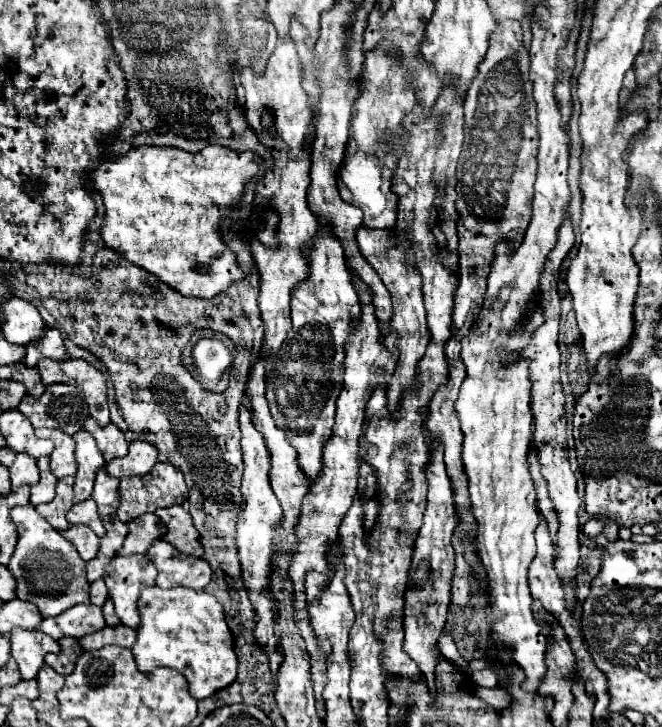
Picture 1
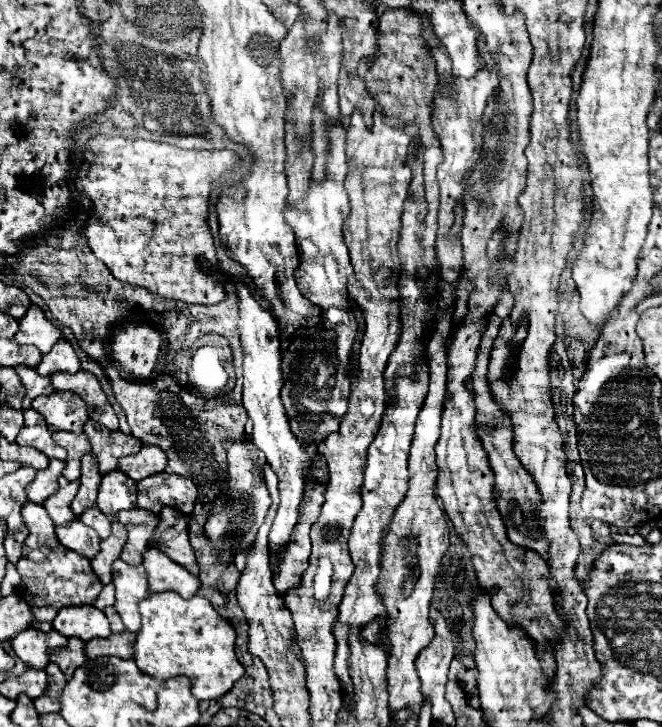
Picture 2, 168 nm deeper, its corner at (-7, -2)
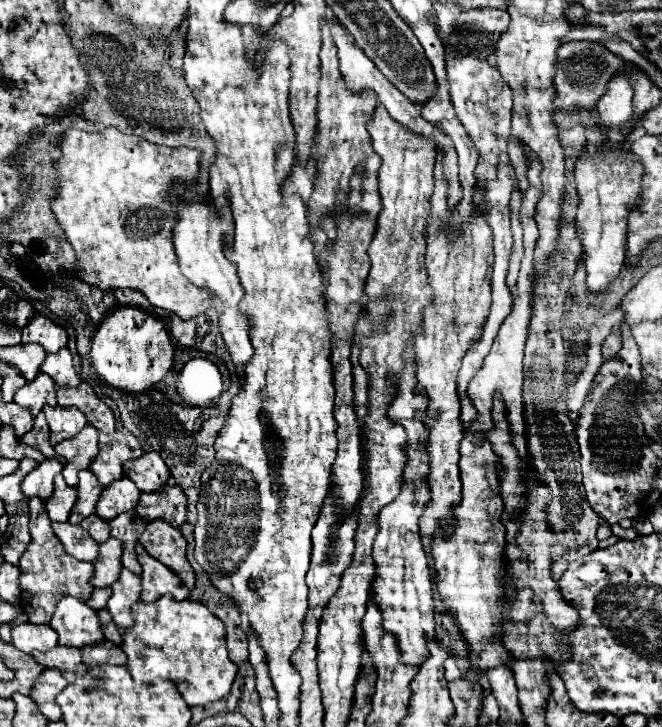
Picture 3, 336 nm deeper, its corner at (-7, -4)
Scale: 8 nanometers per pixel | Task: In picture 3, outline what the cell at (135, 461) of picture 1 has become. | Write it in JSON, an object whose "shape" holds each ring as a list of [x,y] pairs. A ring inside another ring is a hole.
{"shape":[[[147,452],[131,462],[123,464],[125,476],[131,478],[141,492],[151,492],[151,490],[161,490],[167,480],[169,480],[169,468],[161,460],[157,452]]]}

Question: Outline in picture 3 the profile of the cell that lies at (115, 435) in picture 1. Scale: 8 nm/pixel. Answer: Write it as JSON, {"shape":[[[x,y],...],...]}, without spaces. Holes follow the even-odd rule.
{"shape":[[[117,430],[113,434],[99,434],[99,454],[91,462],[89,470],[107,488],[111,482],[123,478],[123,462],[139,458],[143,448],[129,430]]]}

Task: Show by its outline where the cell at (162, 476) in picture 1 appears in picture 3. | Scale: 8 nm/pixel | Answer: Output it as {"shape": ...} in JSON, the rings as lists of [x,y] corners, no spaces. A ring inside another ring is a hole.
{"shape":[[[169,482],[161,492],[141,494],[141,500],[139,500],[135,512],[147,522],[165,520],[171,526],[179,528],[183,524],[183,520],[187,518],[185,504],[187,504],[187,498],[185,498],[183,490],[177,484]]]}

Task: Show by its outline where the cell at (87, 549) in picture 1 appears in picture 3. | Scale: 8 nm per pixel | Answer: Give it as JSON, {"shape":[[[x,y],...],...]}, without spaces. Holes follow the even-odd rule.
{"shape":[[[53,522],[53,530],[57,538],[63,542],[67,554],[71,554],[73,558],[87,562],[93,562],[97,558],[97,550],[99,550],[97,542],[79,524]]]}

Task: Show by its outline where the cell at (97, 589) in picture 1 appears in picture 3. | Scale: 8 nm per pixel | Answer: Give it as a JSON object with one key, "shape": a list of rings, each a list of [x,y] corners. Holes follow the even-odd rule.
{"shape":[[[95,588],[91,598],[87,600],[87,604],[93,608],[93,610],[103,610],[107,600],[111,598],[111,590],[109,588]]]}

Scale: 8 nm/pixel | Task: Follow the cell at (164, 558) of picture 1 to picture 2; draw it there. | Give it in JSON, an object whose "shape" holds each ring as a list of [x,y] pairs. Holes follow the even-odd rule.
{"shape":[[[149,548],[143,556],[143,566],[149,576],[149,588],[155,592],[173,590],[183,598],[191,598],[201,588],[199,576],[191,576],[181,564],[169,560],[167,554]]]}

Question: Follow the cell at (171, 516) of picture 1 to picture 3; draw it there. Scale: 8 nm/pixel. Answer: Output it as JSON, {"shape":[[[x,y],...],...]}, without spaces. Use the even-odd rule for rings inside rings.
{"shape":[[[163,520],[149,522],[145,532],[139,536],[139,542],[155,560],[173,570],[189,590],[195,588],[195,574],[185,558],[187,542],[179,528],[173,528]]]}

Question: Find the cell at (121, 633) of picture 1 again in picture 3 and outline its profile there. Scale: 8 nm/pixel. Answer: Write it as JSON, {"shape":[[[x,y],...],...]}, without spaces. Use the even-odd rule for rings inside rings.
{"shape":[[[105,644],[105,648],[109,650],[109,658],[107,658],[107,662],[109,662],[109,664],[127,666],[127,656],[123,654],[123,650],[121,650],[119,646],[113,646],[113,644]]]}

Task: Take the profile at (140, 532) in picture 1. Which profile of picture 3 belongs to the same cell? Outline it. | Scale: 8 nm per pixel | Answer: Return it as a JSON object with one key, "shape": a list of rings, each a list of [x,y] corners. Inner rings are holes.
{"shape":[[[123,512],[123,514],[115,516],[109,524],[111,524],[111,536],[119,538],[123,542],[123,556],[121,556],[123,566],[135,574],[141,574],[141,566],[139,566],[137,554],[135,554],[135,544],[145,526],[143,518],[139,518],[135,512]]]}

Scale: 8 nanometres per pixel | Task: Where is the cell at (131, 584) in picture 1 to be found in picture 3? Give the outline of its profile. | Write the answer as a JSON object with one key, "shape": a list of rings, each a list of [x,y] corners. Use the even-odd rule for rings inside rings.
{"shape":[[[123,568],[119,580],[115,582],[115,586],[111,586],[113,594],[107,602],[107,610],[113,618],[113,622],[125,630],[133,626],[133,616],[131,616],[131,606],[139,600],[141,594],[141,578],[137,574],[133,574],[131,570]]]}

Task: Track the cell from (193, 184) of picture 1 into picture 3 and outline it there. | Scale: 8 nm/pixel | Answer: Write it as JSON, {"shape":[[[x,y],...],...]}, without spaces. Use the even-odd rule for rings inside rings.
{"shape":[[[67,128],[59,140],[59,148],[61,158],[53,162],[57,170],[57,196],[51,204],[51,210],[77,256],[75,276],[101,290],[133,288],[141,292],[153,306],[169,310],[181,320],[189,320],[207,312],[211,306],[209,292],[187,282],[177,266],[177,254],[173,248],[173,226],[177,222],[177,214],[169,192],[173,180],[183,180],[187,188],[193,186],[193,178],[199,172],[201,154],[193,148],[159,146],[145,138],[123,134],[117,128],[107,128],[101,132]]]}

